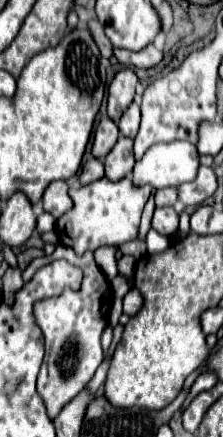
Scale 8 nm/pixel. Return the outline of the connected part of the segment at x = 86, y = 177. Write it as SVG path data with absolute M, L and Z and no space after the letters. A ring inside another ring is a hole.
M90 158L86 164L84 164L84 170L80 174L80 182L82 184L90 184L98 178L104 176L104 162L98 160L98 158Z

